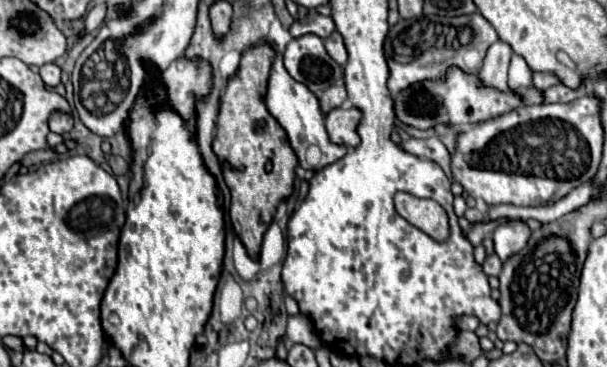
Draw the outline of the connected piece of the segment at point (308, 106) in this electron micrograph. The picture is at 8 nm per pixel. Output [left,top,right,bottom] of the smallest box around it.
[265,51,347,169]

